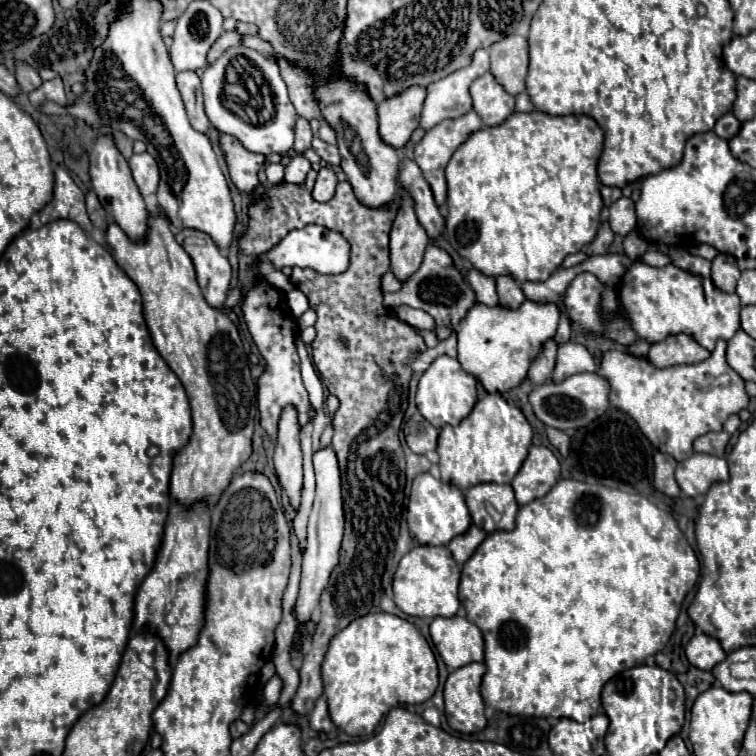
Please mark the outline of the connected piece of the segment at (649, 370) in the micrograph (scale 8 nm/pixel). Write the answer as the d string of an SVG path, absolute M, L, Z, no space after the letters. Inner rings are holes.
M724 339L716 343L716 349L706 361L668 369L656 369L648 359L636 359L630 353L608 351L600 359L598 373L610 381L612 407L628 413L648 441L658 451L670 453L676 461L684 461L694 453L694 439L710 431L722 431L726 419L748 405L744 379L726 361ZM724 375L730 377L728 383L720 383Z

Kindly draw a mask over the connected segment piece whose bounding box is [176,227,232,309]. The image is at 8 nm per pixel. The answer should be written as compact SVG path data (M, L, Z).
M186 227L178 231L176 241L184 247L184 251L190 255L196 267L198 285L202 289L204 299L216 309L222 307L226 301L230 277L232 277L228 259L220 255L220 249L212 241L212 237L198 229Z

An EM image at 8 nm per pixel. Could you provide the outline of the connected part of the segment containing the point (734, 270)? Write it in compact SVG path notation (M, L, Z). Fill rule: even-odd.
M718 253L712 261L711 279L720 291L734 293L736 283L740 279L740 269L736 265L736 259L728 253Z

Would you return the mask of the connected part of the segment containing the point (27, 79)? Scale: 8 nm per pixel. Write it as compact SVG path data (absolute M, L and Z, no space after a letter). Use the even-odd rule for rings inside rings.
M16 63L16 79L24 93L32 93L34 89L38 89L42 85L40 75L26 63Z

